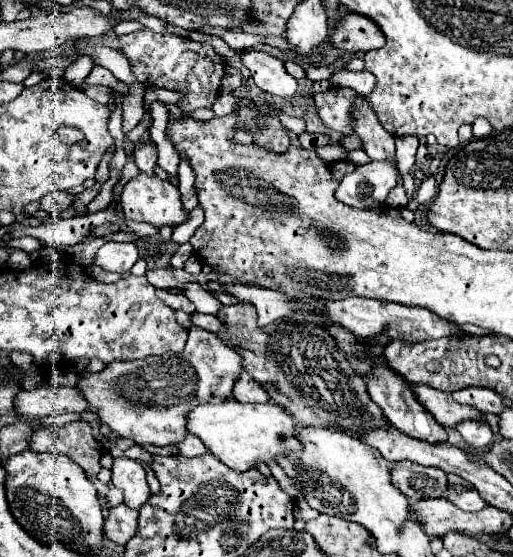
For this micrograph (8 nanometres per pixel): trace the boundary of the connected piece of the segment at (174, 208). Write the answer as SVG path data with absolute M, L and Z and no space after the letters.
M139 172L139 176L135 176L133 180L129 180L123 186L121 208L123 208L125 218L135 220L135 222L149 222L149 224L153 224L157 228L161 228L161 226L177 226L177 224L187 220L187 212L181 208L179 190L171 182L161 180L157 176L147 176L143 172Z

